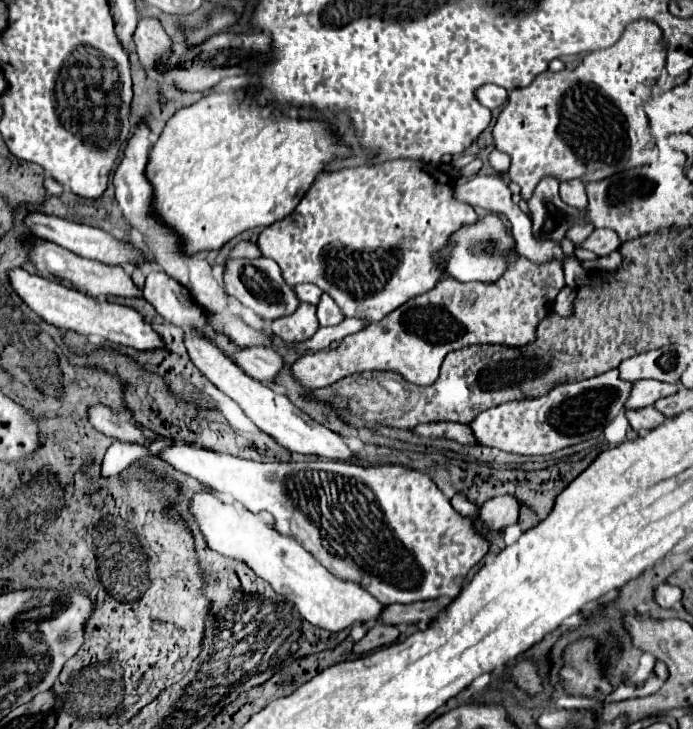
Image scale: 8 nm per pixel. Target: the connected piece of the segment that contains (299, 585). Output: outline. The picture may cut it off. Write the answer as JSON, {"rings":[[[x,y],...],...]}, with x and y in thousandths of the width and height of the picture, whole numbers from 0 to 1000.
{"rings":[[[283,675],[274,683],[271,702],[303,754],[352,771],[369,790],[392,801],[401,815],[427,829],[430,840],[447,856],[488,867],[511,853],[528,856],[534,850],[545,850],[551,829],[537,815],[511,798],[479,790],[479,785],[456,771],[456,765],[433,749],[433,743],[395,727],[392,716],[387,716],[387,705],[364,705],[343,689],[320,686],[309,675]]]}

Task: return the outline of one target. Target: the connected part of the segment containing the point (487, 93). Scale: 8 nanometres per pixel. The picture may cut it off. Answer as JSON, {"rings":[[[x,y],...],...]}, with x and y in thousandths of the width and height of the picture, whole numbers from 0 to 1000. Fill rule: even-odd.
{"rings":[[[698,115],[693,118],[693,123],[687,123],[687,137],[696,140],[696,145],[713,151],[724,145],[724,140],[730,137],[730,123],[716,115]]]}

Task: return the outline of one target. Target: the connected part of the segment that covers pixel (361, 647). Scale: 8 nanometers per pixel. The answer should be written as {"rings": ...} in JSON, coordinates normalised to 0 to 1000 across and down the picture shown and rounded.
{"rings":[[[543,856],[531,864],[531,870],[511,883],[511,897],[528,897],[534,892],[543,892],[548,886],[566,883],[571,881],[571,875],[577,872],[571,859],[557,859],[557,856]]]}

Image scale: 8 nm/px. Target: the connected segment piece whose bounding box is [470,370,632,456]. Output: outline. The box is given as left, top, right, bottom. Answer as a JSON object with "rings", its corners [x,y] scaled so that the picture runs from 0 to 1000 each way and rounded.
{"rings":[[[877,508],[857,519],[802,529],[779,546],[727,551],[698,562],[678,584],[696,612],[710,612],[753,626],[797,623],[843,604],[863,601],[869,590],[900,562],[909,535],[912,527],[900,524],[892,508]]]}

